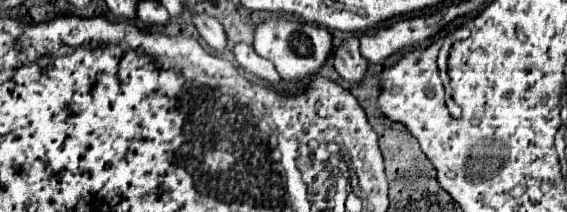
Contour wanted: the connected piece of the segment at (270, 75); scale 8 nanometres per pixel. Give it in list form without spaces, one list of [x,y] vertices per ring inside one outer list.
[[[239,42],[239,44],[235,44],[233,54],[235,54],[235,58],[237,58],[237,62],[239,62],[239,66],[243,70],[247,70],[247,72],[251,72],[251,74],[255,74],[255,76],[271,82],[271,84],[277,84],[281,80],[279,74],[277,74],[277,70],[275,70],[275,66],[269,60],[261,58],[253,50],[253,46],[249,46],[245,42]]]

